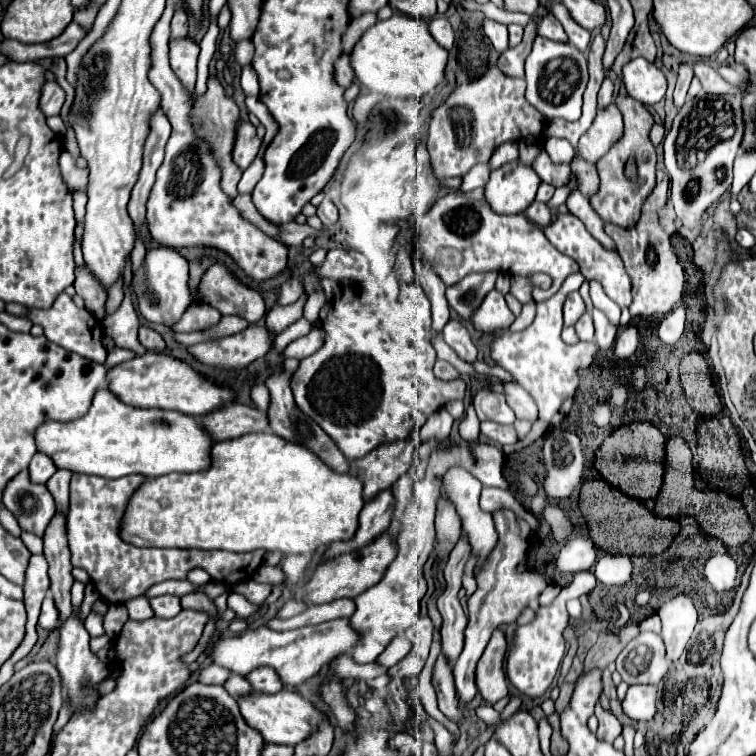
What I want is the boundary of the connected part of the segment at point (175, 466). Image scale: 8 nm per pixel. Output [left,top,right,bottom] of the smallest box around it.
[35,388,215,478]

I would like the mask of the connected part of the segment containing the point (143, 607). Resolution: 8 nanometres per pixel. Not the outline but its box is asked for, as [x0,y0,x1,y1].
[123,596,153,620]

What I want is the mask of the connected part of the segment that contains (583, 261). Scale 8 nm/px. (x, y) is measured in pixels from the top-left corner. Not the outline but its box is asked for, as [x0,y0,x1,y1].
[543,212,631,306]

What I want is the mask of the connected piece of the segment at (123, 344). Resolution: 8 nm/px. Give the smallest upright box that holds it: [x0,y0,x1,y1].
[103,258,147,356]

